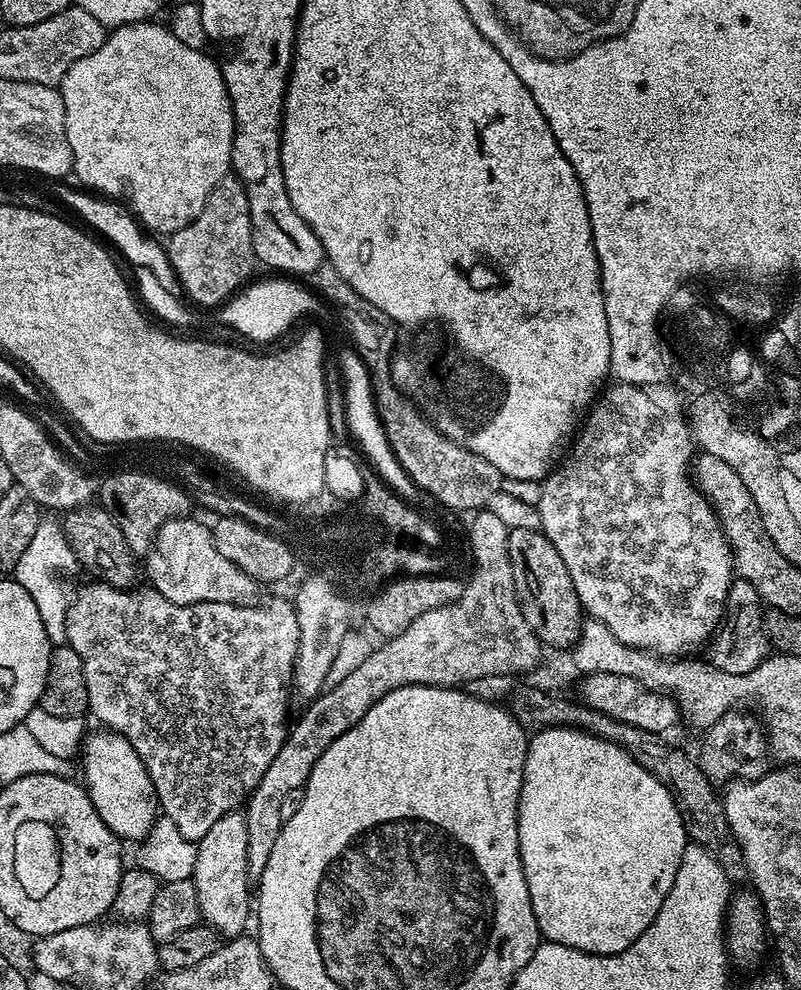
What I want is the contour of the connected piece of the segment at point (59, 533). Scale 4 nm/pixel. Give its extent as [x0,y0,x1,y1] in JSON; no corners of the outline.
[14,519,77,646]

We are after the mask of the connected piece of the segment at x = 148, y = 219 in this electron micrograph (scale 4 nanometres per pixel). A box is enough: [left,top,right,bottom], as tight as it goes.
[58,22,236,234]

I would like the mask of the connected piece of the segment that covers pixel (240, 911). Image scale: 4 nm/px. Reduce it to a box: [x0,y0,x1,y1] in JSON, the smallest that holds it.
[191,811,252,938]

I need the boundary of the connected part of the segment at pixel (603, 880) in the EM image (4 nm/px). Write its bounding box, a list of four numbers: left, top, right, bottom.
[518,728,689,956]

